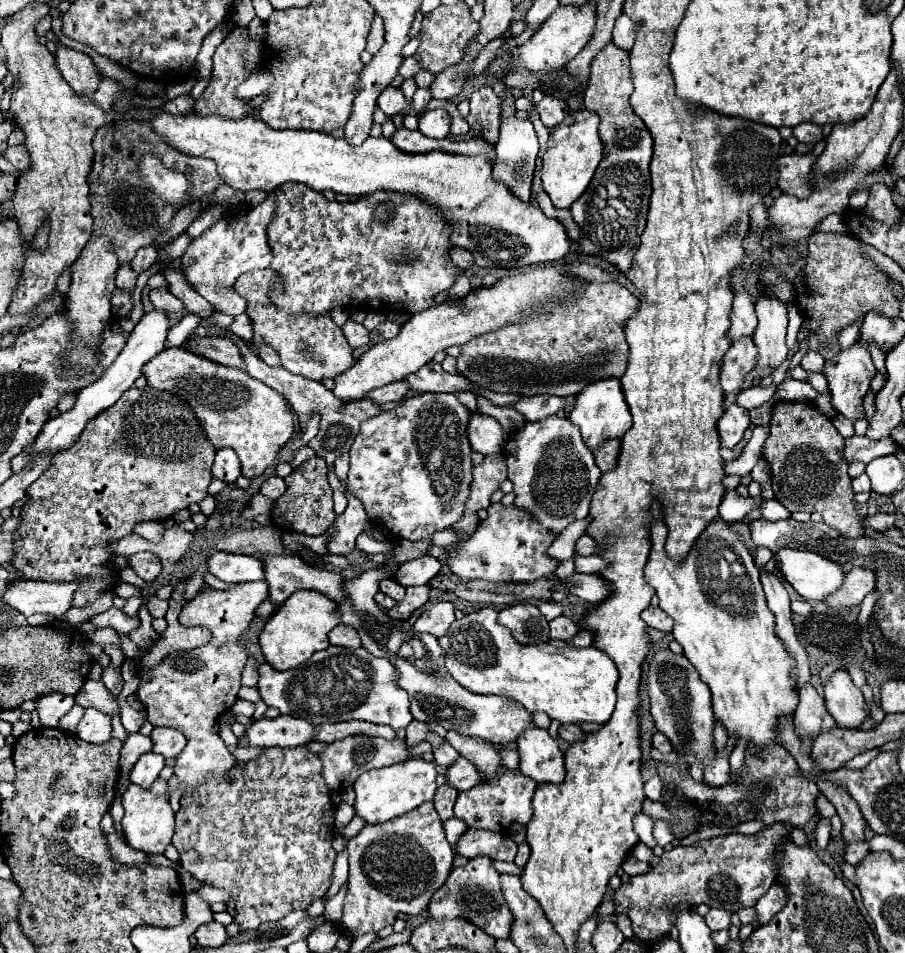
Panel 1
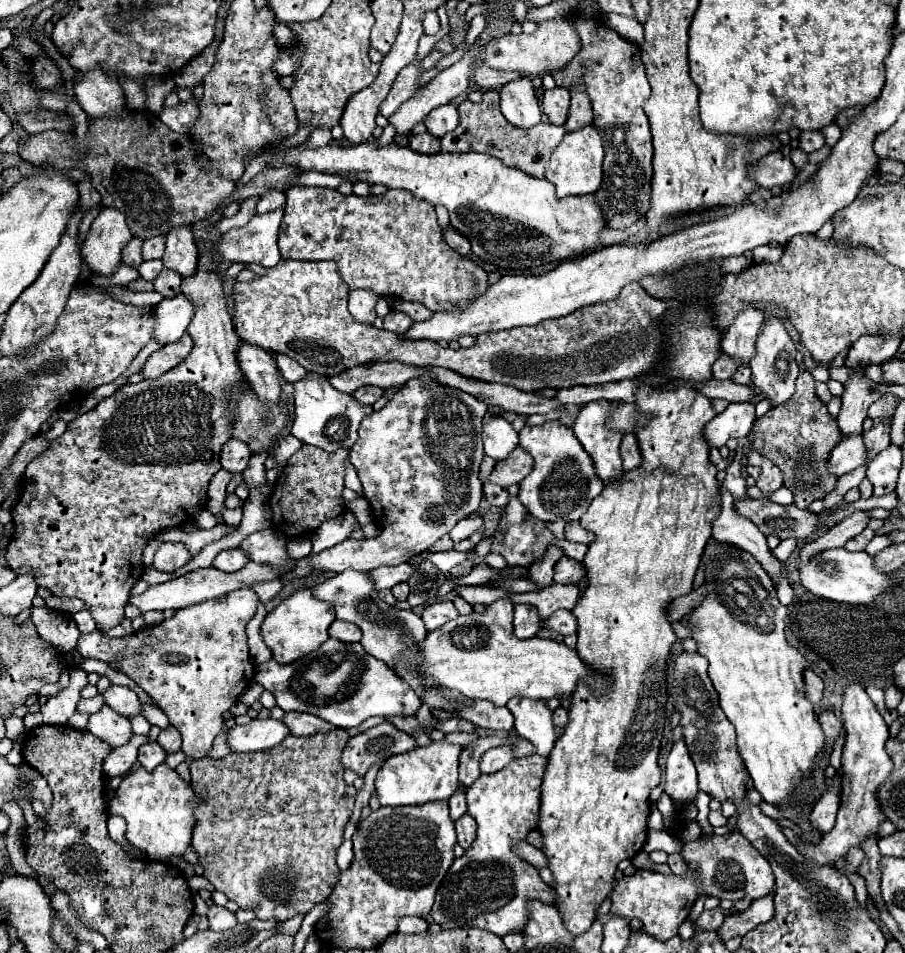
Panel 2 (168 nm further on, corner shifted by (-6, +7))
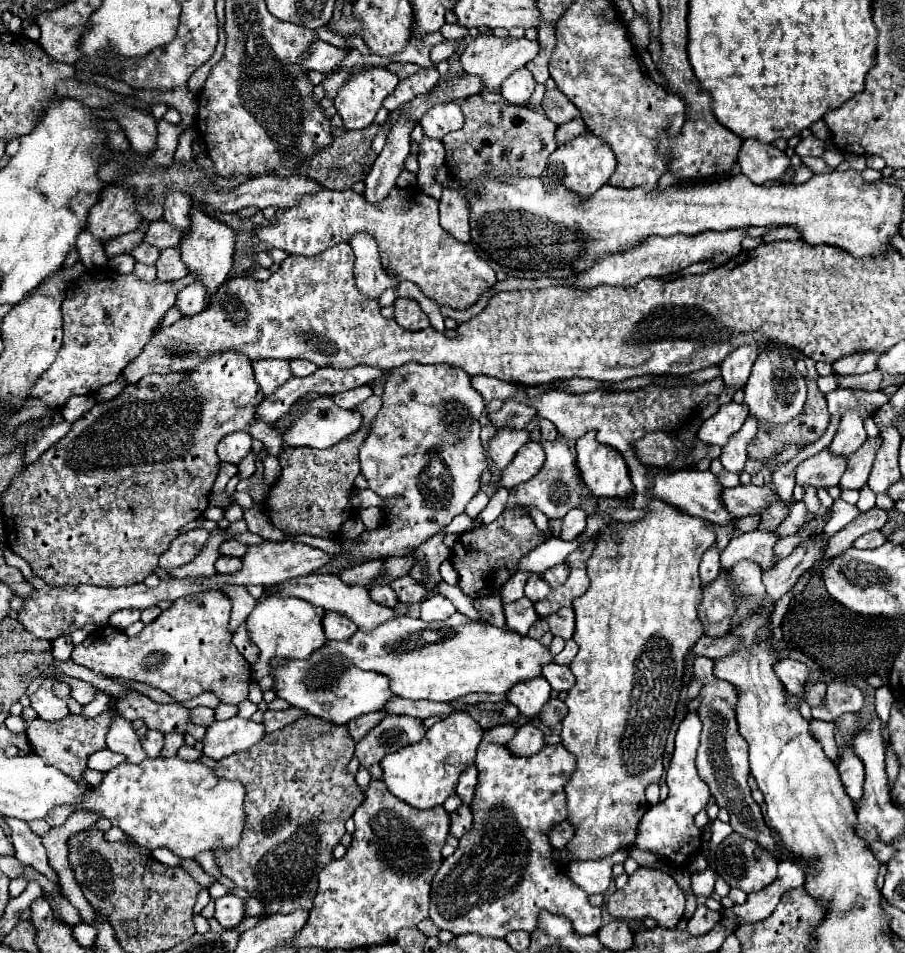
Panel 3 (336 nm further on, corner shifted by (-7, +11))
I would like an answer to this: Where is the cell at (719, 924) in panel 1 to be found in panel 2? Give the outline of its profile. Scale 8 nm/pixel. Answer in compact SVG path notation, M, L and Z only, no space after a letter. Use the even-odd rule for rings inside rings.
M720 907L712 911L702 911L702 915L696 919L696 931L716 931L724 921L724 913Z

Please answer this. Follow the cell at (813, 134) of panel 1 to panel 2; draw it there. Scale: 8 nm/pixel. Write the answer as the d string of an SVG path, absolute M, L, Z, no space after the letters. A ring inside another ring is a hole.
M802 131L800 133L800 149L812 153L824 145L824 137L820 131Z

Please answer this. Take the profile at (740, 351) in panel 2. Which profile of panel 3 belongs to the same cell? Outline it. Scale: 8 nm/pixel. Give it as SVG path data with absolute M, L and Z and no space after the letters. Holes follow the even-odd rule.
M741 345L733 353L729 353L725 357L725 361L721 363L721 373L723 373L725 385L739 387L739 385L747 383L747 379L751 375L751 367L757 359L757 353L759 353L757 345Z

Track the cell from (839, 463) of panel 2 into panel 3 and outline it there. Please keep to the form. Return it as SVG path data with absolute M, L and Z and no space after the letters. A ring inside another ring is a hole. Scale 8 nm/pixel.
M823 449L817 455L809 457L795 469L797 485L813 487L831 487L839 485L841 475L847 469L847 457L835 457L831 449Z

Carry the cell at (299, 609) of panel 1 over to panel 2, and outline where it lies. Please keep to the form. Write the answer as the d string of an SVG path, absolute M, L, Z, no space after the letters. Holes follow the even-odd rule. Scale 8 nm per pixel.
M300 589L264 617L260 625L260 635L268 649L272 651L272 659L280 665L286 665L318 649L328 639L328 627L332 621L334 613L330 605L314 599L310 589Z

